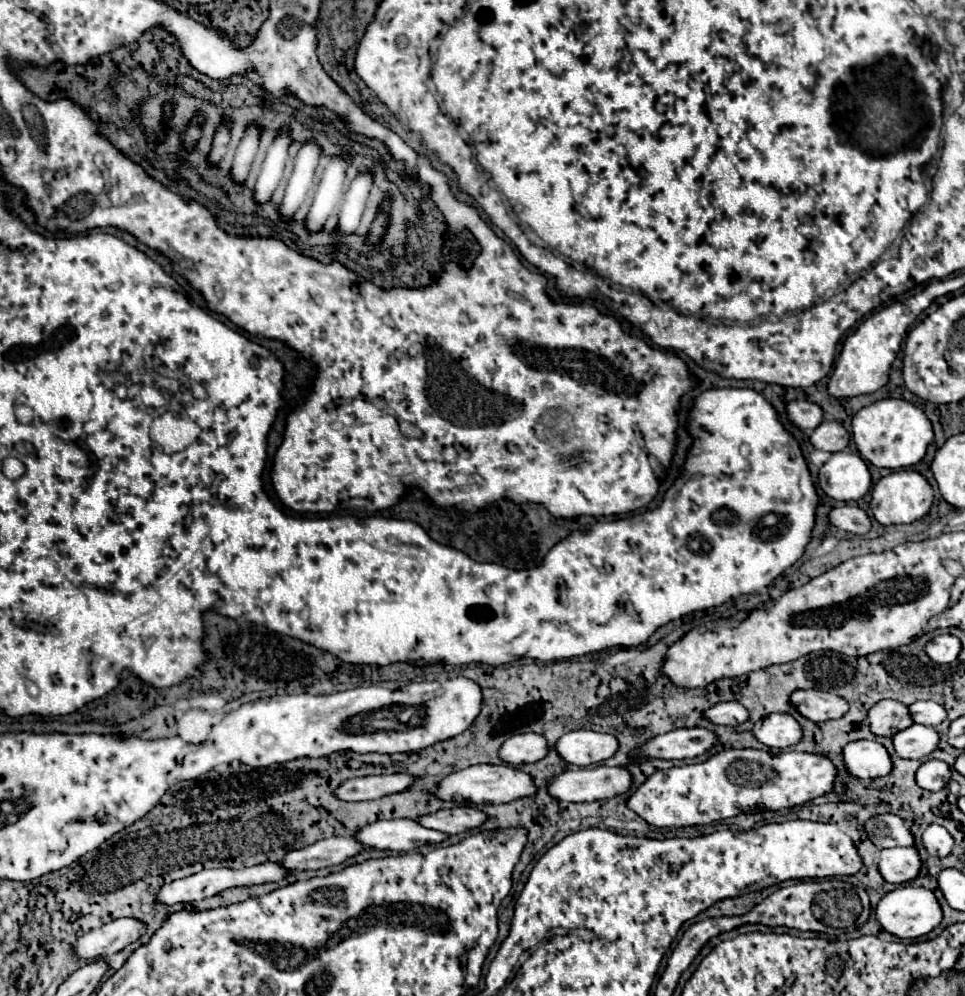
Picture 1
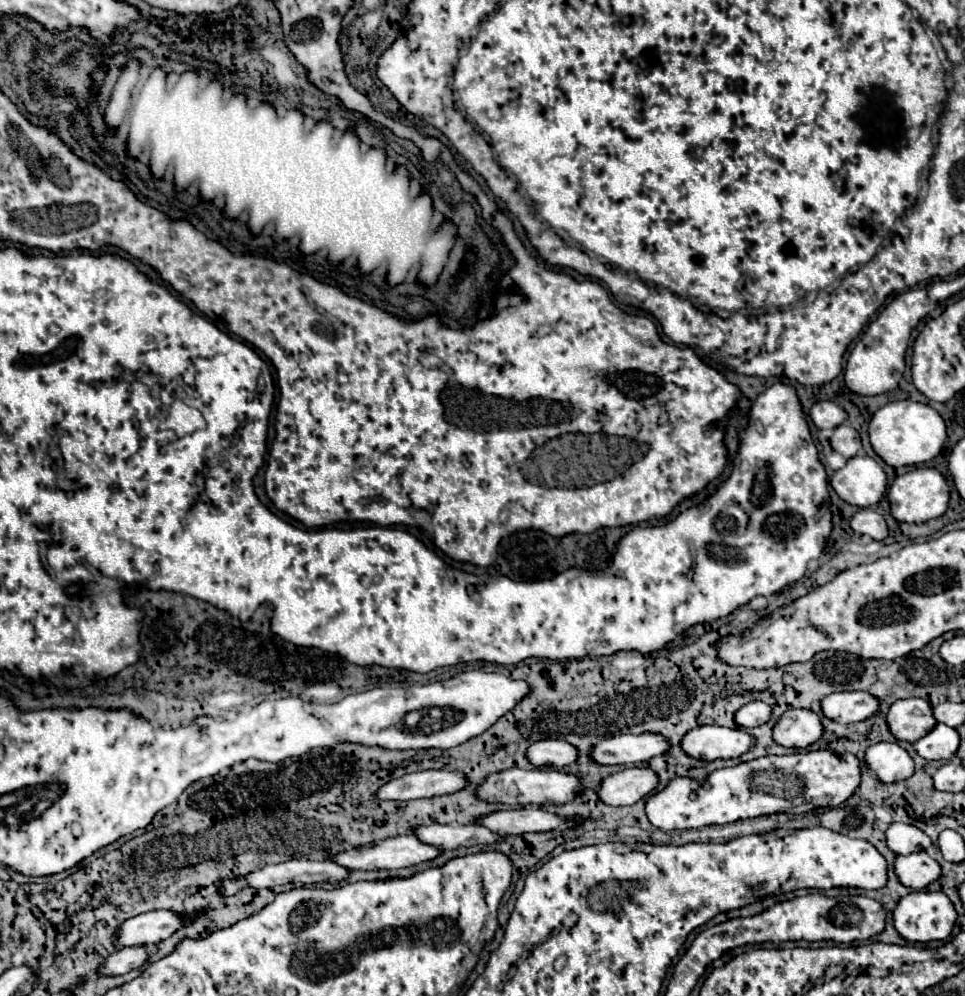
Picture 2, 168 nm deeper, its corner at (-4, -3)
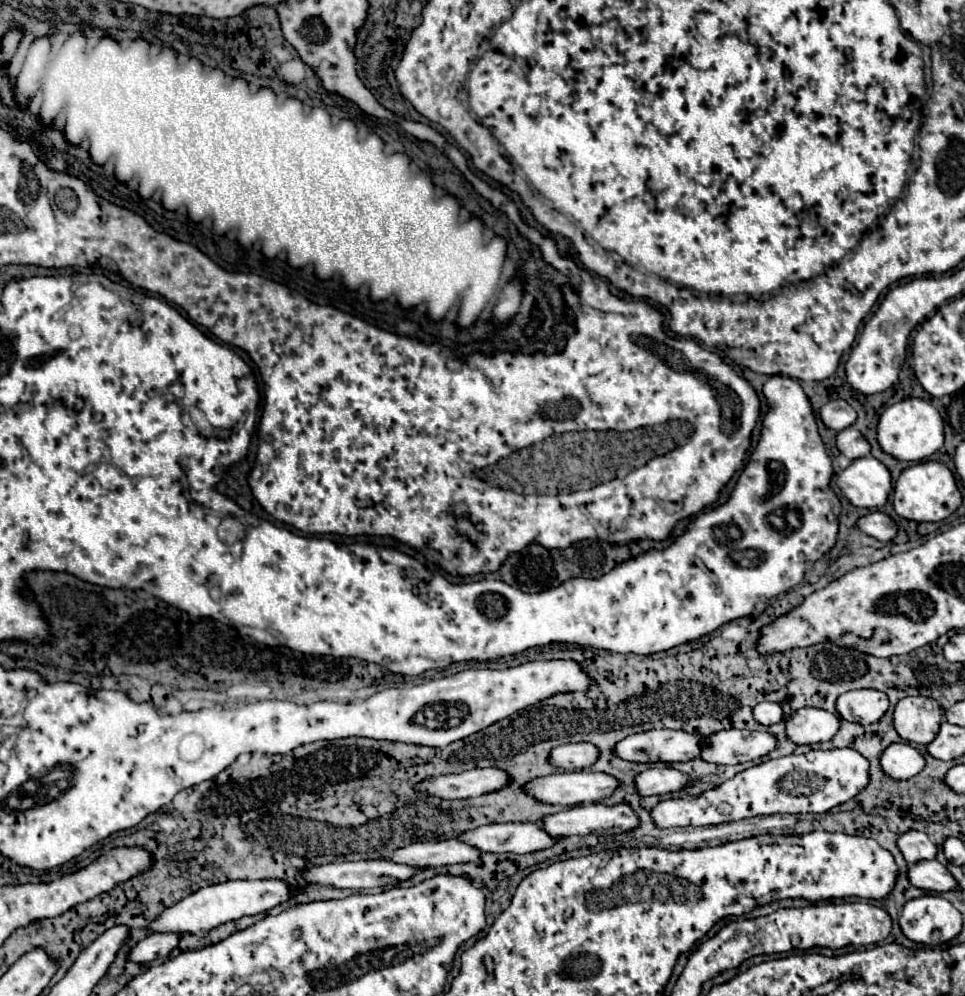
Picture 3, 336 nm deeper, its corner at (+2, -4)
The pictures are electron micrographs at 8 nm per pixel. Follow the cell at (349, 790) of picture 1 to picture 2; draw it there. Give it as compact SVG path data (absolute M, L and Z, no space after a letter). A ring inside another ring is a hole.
M417 771L405 777L393 779L379 789L381 799L409 801L421 797L437 797L449 795L465 789L469 785L467 775L459 771Z

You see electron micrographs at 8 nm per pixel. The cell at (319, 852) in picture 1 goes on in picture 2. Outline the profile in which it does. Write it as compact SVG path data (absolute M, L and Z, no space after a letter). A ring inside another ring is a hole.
M391 837L379 841L377 845L365 845L361 849L349 849L349 853L339 853L333 857L339 865L347 869L401 869L433 861L441 855L441 849L411 837Z

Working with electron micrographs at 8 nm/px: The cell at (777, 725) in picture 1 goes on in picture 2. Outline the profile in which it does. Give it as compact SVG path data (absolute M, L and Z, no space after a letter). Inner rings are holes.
M791 709L783 713L773 729L773 739L783 747L805 749L823 735L823 723L809 709Z

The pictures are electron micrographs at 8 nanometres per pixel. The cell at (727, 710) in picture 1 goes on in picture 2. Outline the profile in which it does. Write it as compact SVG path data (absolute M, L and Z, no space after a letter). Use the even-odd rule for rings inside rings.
M753 701L753 703L747 703L743 705L737 713L735 713L735 723L739 727L757 727L757 725L763 725L771 719L771 705L763 703L763 701Z

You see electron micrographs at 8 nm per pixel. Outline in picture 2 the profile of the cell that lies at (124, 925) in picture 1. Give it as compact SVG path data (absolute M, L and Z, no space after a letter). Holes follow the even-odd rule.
M167 909L141 913L141 915L125 921L125 925L121 925L119 945L133 947L133 945L159 943L159 941L171 937L177 929L191 925L199 915L203 915L203 911L191 913L191 915L183 915L177 911L167 911Z

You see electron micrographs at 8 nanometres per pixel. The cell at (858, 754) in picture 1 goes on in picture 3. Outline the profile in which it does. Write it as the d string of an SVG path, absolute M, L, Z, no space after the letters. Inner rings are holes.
M891 744L883 754L879 756L881 770L895 780L909 780L911 776L919 774L925 766L923 756L909 744Z

